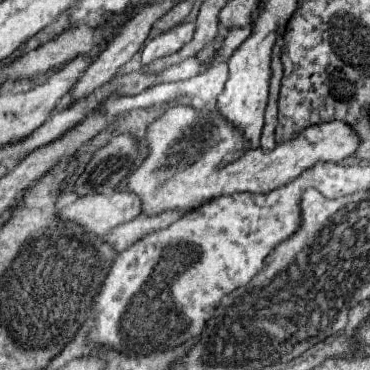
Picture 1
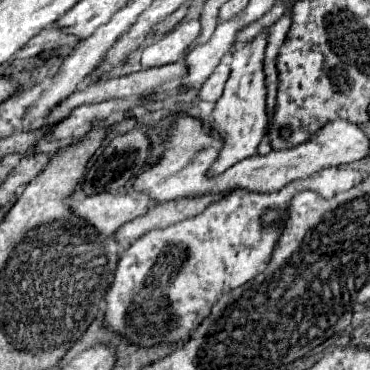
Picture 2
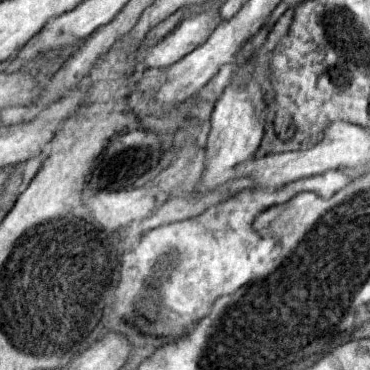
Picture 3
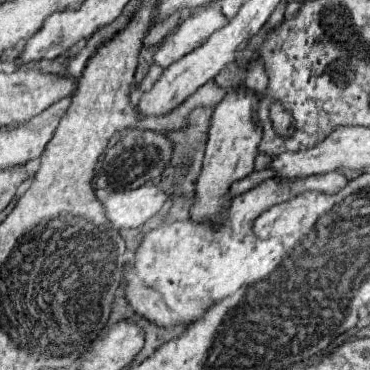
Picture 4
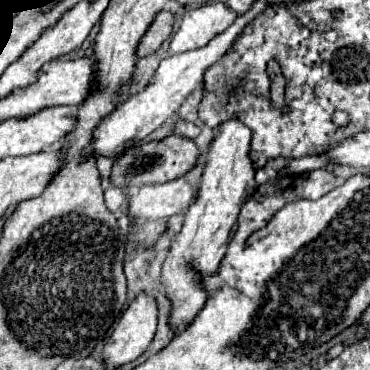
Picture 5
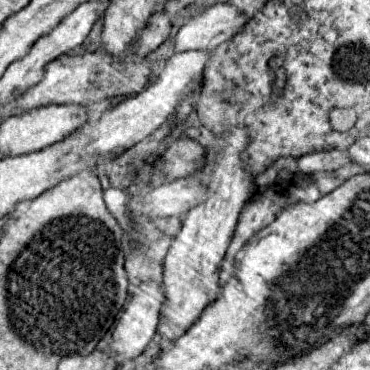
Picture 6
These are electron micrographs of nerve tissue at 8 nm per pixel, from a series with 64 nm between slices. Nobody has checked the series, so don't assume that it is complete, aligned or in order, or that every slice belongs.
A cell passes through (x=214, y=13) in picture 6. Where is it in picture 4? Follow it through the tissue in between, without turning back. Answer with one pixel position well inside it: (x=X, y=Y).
(x=197, y=30)

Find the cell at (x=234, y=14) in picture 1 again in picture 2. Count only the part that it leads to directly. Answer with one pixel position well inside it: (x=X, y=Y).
(x=236, y=5)

